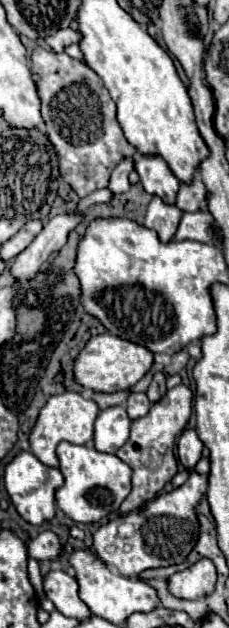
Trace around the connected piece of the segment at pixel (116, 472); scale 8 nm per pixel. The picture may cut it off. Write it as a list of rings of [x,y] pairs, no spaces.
[[[60,442],[58,460],[60,460],[60,472],[64,476],[64,486],[56,490],[56,504],[74,522],[90,524],[118,512],[124,498],[130,494],[132,470],[114,454],[98,452],[92,446]]]

